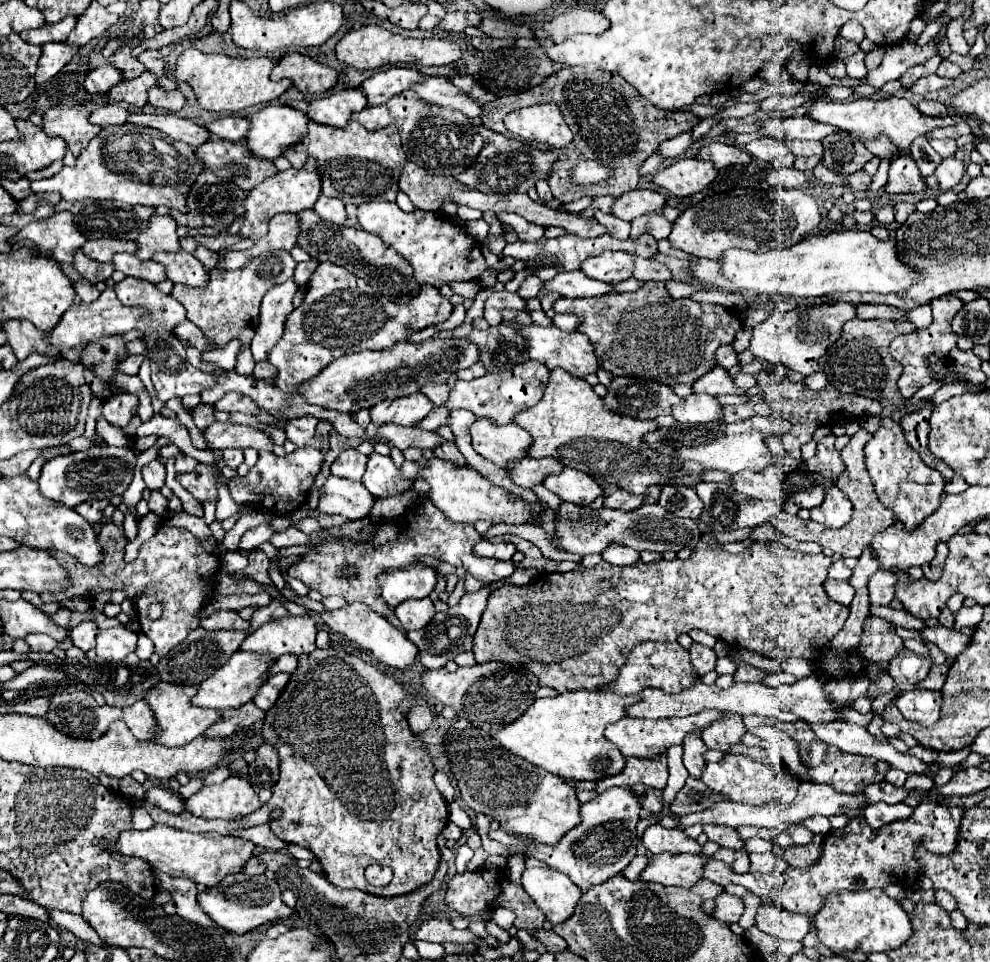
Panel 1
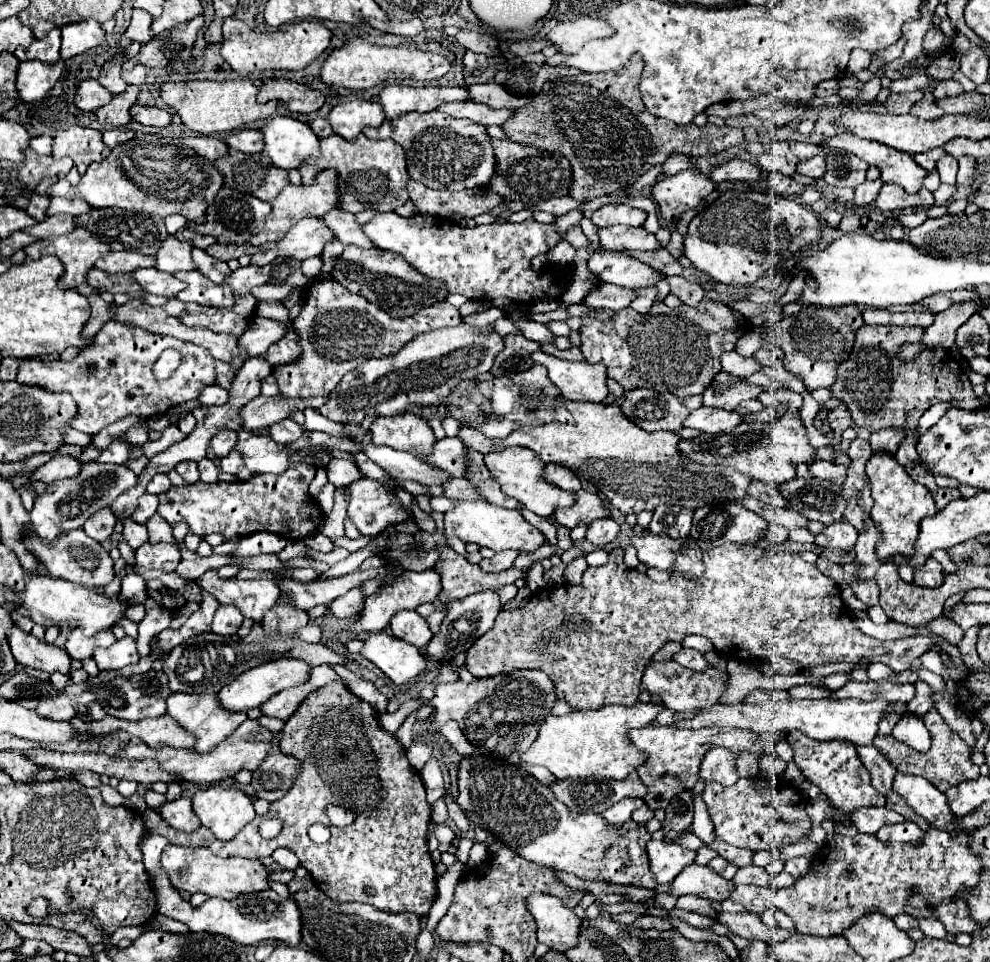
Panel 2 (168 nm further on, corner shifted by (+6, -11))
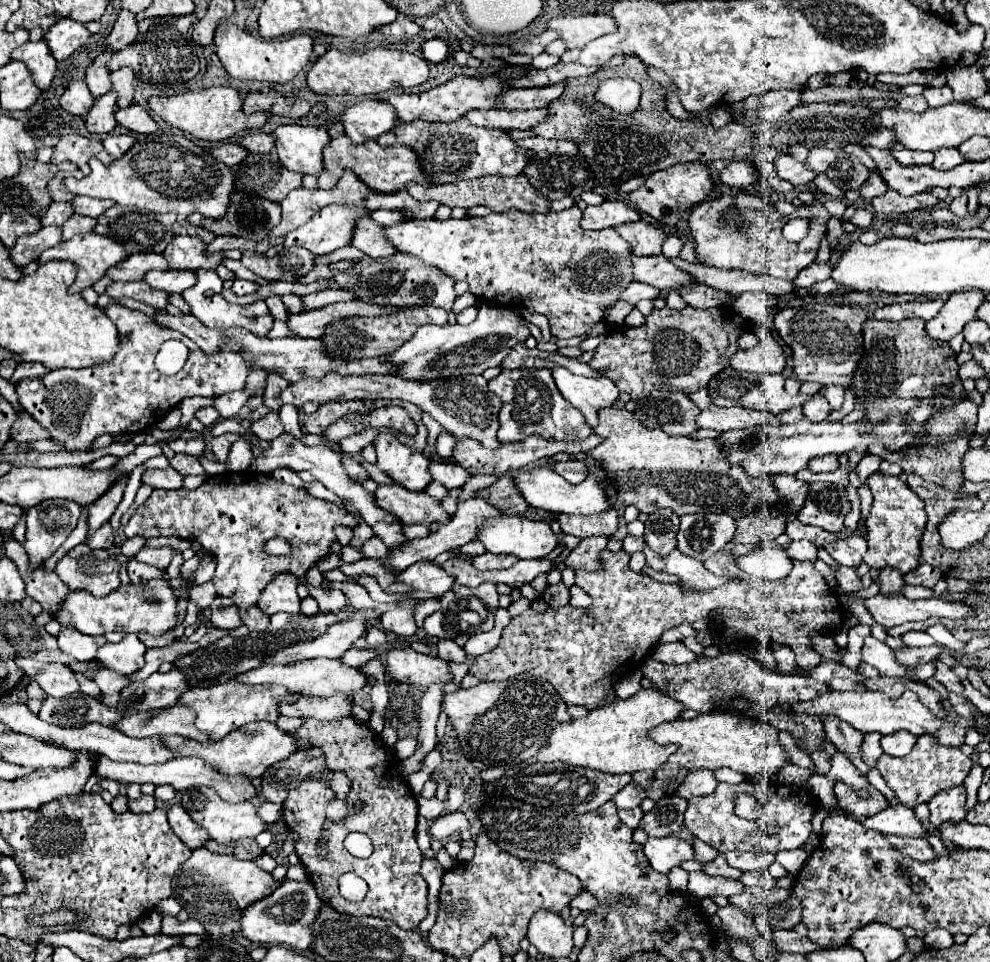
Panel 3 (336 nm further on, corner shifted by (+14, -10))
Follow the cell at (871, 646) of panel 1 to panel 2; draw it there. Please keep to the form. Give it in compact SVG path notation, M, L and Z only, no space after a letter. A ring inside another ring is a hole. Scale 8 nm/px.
M726 543L704 551L704 577L686 579L678 573L668 581L656 583L648 575L628 569L622 561L624 551L612 549L604 567L588 567L580 585L552 585L536 591L520 609L498 613L494 627L484 633L466 651L466 669L474 677L492 677L514 669L540 669L556 687L556 697L572 709L598 709L604 705L634 705L646 663L668 641L678 641L686 635L702 635L712 641L714 649L726 659L760 661L772 655L786 657L800 667L822 665L830 661L880 661L892 671L910 669L932 645L932 637L906 637L880 641L864 635L854 627L841 591L830 577L818 571L814 563L806 563L798 553L760 551L756 545Z

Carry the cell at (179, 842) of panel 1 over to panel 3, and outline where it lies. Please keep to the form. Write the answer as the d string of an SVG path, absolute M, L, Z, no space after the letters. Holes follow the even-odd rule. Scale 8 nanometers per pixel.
M200 848L200 850L194 850L192 857L186 860L174 874L172 898L188 912L190 918L204 924L206 934L224 936L224 934L238 932L238 920L242 916L240 912L244 912L248 906L252 906L252 902L258 902L258 900L270 896L282 882L284 880L276 882L272 874L260 870L254 862L238 860L230 854L218 854L208 848ZM190 861L192 861L194 870L190 870ZM202 874L206 874L206 878L210 878L210 882Z

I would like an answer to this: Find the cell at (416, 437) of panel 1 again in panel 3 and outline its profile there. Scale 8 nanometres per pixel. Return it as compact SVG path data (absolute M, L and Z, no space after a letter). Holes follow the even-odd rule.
M590 434L586 440L574 440L574 442L546 442L544 438L538 438L536 436L536 438L526 438L526 442L518 442L514 446L502 444L498 450L486 450L484 446L478 446L478 442L474 442L472 438L470 440L462 438L462 440L456 442L456 450L454 450L454 456L452 458L458 464L462 464L466 470L470 470L472 476L476 476L476 474L498 474L498 476L504 476L512 468L526 466L526 464L530 464L534 460L550 458L550 456L554 456L558 452L568 452L568 454L574 454L574 456L584 454L584 452L596 448L600 442L602 442L602 438L596 436L596 434Z

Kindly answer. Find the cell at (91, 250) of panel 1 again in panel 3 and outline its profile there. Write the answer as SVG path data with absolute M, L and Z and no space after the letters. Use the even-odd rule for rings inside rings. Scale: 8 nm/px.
M140 252L140 254L132 254L130 258L126 258L126 262L120 262L118 266L114 266L114 270L110 270L110 278L112 280L144 280L146 272L150 270L168 270L168 262L162 254L156 252Z

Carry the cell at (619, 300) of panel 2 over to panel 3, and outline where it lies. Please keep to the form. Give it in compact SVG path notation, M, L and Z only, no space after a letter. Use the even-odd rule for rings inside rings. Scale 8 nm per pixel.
M634 282L630 284L624 292L622 292L622 300L630 302L630 304L636 304L640 300L656 300L662 292L650 284L642 284L642 282Z

